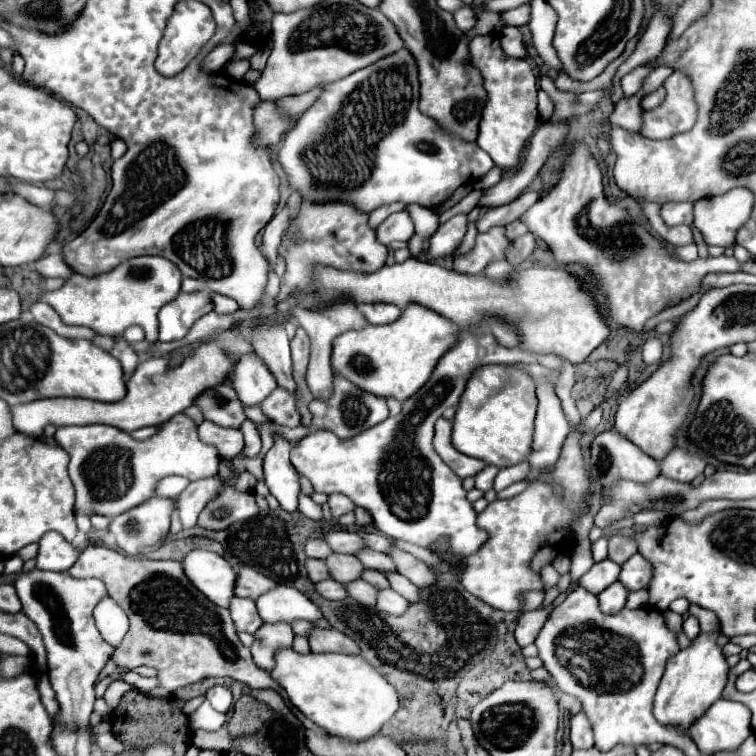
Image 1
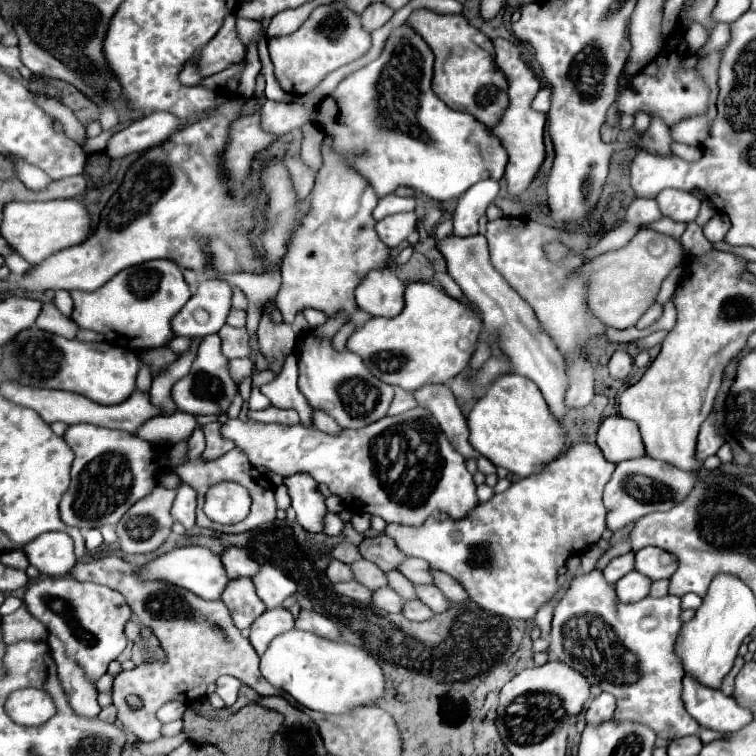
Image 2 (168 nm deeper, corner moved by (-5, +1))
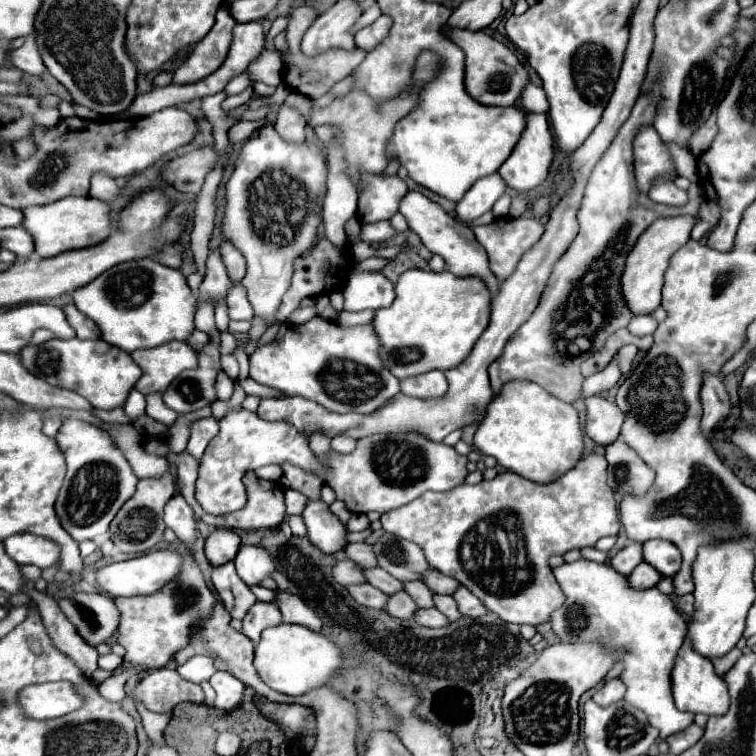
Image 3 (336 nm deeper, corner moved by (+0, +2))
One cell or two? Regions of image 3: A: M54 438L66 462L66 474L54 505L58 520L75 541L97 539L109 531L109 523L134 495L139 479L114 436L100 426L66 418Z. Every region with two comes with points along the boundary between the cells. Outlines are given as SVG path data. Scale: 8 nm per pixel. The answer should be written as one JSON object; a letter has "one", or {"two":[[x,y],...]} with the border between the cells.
{"A":"one"}

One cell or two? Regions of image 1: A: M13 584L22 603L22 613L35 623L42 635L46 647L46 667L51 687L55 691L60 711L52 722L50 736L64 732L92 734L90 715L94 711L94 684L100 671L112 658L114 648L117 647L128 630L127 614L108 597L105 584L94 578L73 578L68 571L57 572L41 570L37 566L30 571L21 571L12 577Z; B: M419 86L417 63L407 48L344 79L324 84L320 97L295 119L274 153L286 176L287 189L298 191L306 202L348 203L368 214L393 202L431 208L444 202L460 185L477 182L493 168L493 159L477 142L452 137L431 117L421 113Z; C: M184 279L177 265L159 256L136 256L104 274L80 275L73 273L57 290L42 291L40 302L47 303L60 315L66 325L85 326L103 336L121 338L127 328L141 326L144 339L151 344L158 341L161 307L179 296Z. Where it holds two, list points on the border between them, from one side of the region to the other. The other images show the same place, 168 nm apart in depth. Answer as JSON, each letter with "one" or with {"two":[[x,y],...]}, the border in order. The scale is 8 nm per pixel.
{"A":{"two":[[107,596],[92,609],[92,616],[100,636],[114,647]]},"B":"one","C":"one"}

